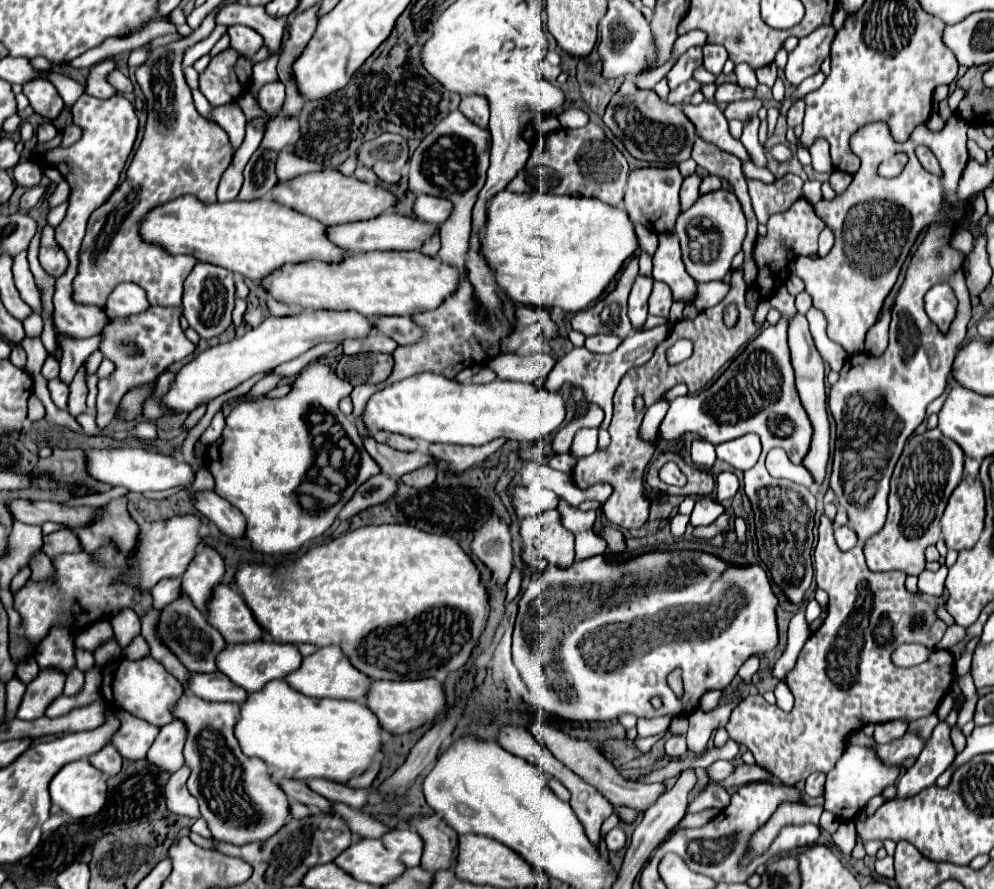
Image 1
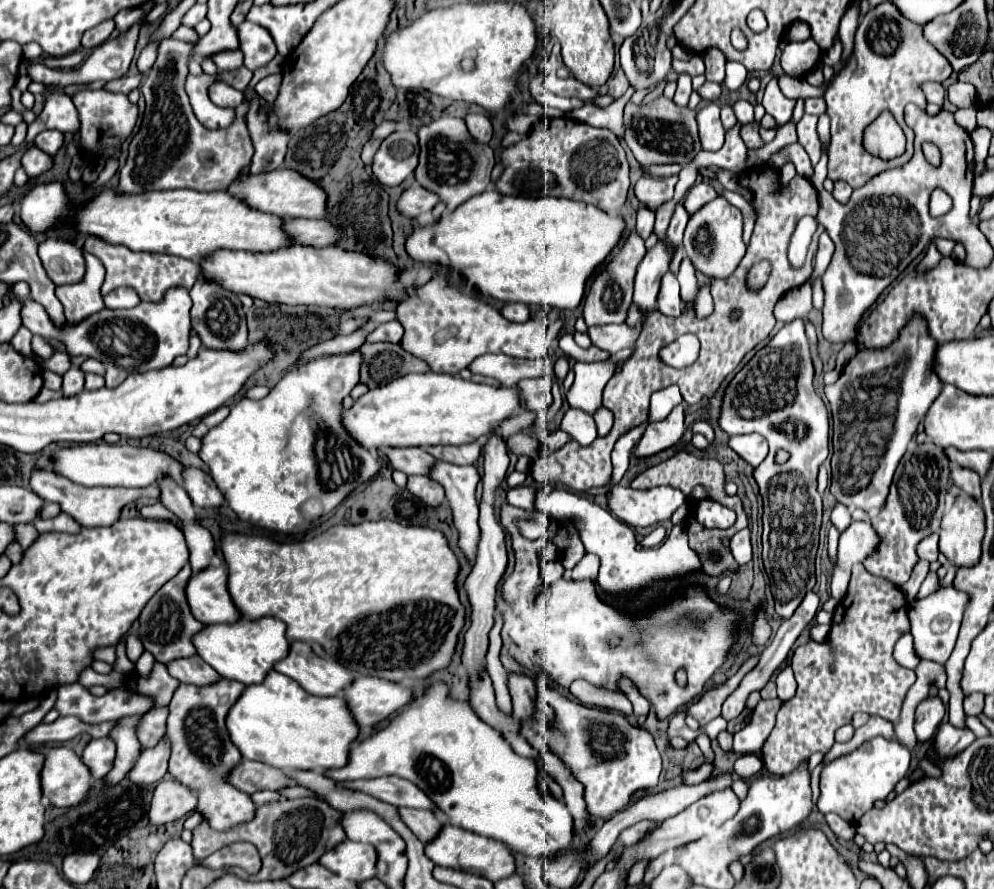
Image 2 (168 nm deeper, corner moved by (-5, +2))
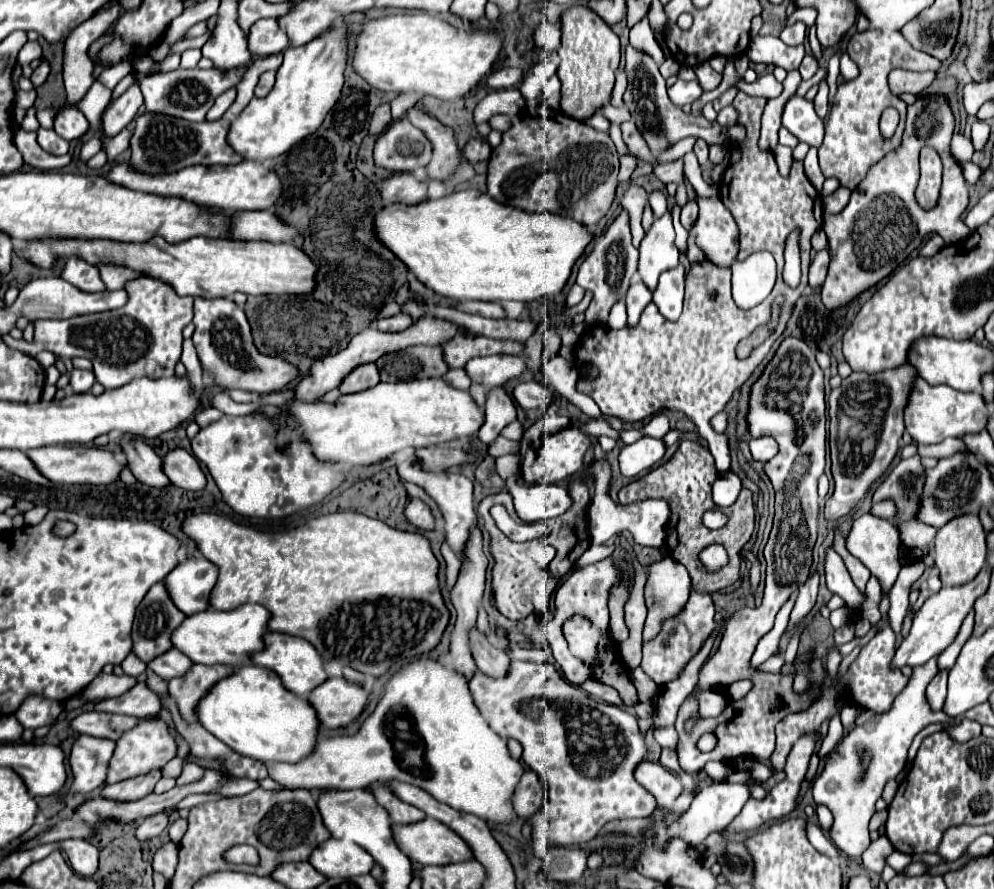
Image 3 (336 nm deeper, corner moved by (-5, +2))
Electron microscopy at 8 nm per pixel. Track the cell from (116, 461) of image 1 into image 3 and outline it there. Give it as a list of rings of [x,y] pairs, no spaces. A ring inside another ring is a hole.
[[[45,446],[29,450],[27,456],[33,460],[33,464],[45,478],[63,486],[75,486],[75,484],[107,486],[121,480],[121,470],[125,468],[125,464],[115,460],[115,454],[111,450],[97,446]]]

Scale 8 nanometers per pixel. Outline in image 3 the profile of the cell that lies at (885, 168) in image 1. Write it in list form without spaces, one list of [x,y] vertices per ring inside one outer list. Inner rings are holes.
[[[865,30],[865,32],[855,32],[849,38],[847,52],[851,60],[859,66],[859,76],[853,80],[847,80],[839,84],[837,94],[833,98],[833,108],[829,114],[829,120],[825,122],[825,140],[819,148],[819,166],[825,174],[825,178],[833,176],[841,182],[841,186],[855,190],[857,184],[865,178],[869,168],[877,164],[885,154],[897,150],[901,146],[901,138],[905,132],[905,112],[907,104],[891,92],[887,76],[893,68],[903,68],[903,70],[939,70],[941,62],[921,50],[915,50],[905,42],[905,36],[901,32],[885,32],[885,30]],[[885,108],[897,108],[901,114],[901,122],[897,126],[897,132],[891,140],[883,140],[877,130],[879,116]]]

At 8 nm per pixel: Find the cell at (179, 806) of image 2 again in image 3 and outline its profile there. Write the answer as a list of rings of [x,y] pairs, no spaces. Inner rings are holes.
[[[163,810],[161,814],[153,814],[149,818],[143,818],[141,824],[139,824],[139,828],[135,830],[135,836],[139,840],[149,840],[149,838],[159,836],[167,828],[169,816],[171,816],[171,812],[169,810]]]

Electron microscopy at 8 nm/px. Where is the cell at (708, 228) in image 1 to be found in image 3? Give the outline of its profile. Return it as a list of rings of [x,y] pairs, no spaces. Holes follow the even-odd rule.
[[[697,198],[699,216],[691,236],[715,266],[731,268],[737,262],[737,222],[719,198]]]

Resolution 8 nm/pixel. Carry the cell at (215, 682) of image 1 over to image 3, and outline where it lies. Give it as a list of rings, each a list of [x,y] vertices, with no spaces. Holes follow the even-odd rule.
[[[171,648],[169,652],[151,660],[147,666],[151,666],[151,670],[157,672],[161,678],[169,680],[169,678],[179,678],[181,674],[187,674],[187,670],[189,670],[189,666],[193,666],[193,662],[189,662],[189,658],[185,658],[185,654],[181,654],[179,650]]]

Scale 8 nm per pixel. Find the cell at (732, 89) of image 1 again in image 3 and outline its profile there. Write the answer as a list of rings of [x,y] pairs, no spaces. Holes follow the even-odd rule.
[[[677,80],[675,86],[669,88],[667,92],[669,92],[669,98],[671,98],[673,104],[685,106],[685,104],[693,104],[695,100],[699,100],[705,90],[701,90],[701,84],[697,80],[693,80],[693,82]]]

